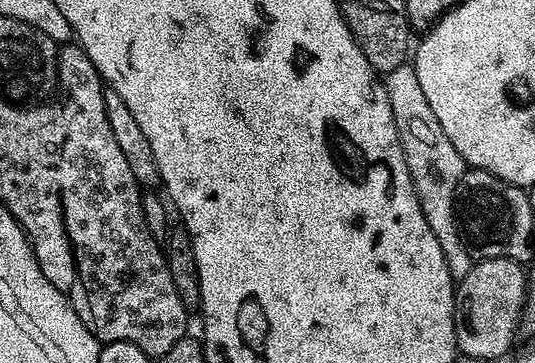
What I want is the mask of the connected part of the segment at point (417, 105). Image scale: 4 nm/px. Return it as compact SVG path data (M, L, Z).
M409 62L385 72L384 82L388 105L392 105L392 117L396 121L400 145L404 149L408 173L420 201L420 209L428 221L428 229L436 233L436 241L440 241L440 249L444 249L444 261L448 261L450 276L456 281L468 277L468 269L472 269L476 260L462 244L458 222L454 219L456 185L468 170L468 164L462 160L460 153L456 153L456 145L448 141L448 133L444 133L440 121L436 121L436 113L432 113L432 105L428 105L428 100L424 98L424 89L420 89L416 69Z

